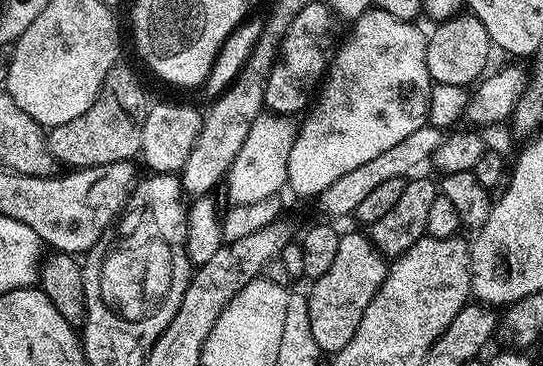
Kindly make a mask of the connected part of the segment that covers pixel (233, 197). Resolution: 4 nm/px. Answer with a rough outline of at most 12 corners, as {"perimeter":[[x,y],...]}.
{"perimeter":[[262,111],[227,174],[232,204],[280,194],[298,130]]}

